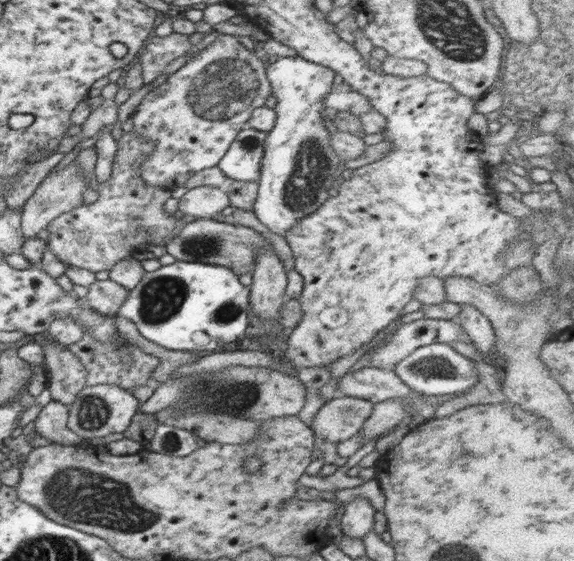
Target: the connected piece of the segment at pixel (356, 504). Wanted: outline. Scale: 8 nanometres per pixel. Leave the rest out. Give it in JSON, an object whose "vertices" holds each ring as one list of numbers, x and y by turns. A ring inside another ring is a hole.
{"vertices":[[356,498,344,504,345,511,341,517,341,531,343,535,354,538,362,538,367,531,374,527,375,508,367,498]]}

